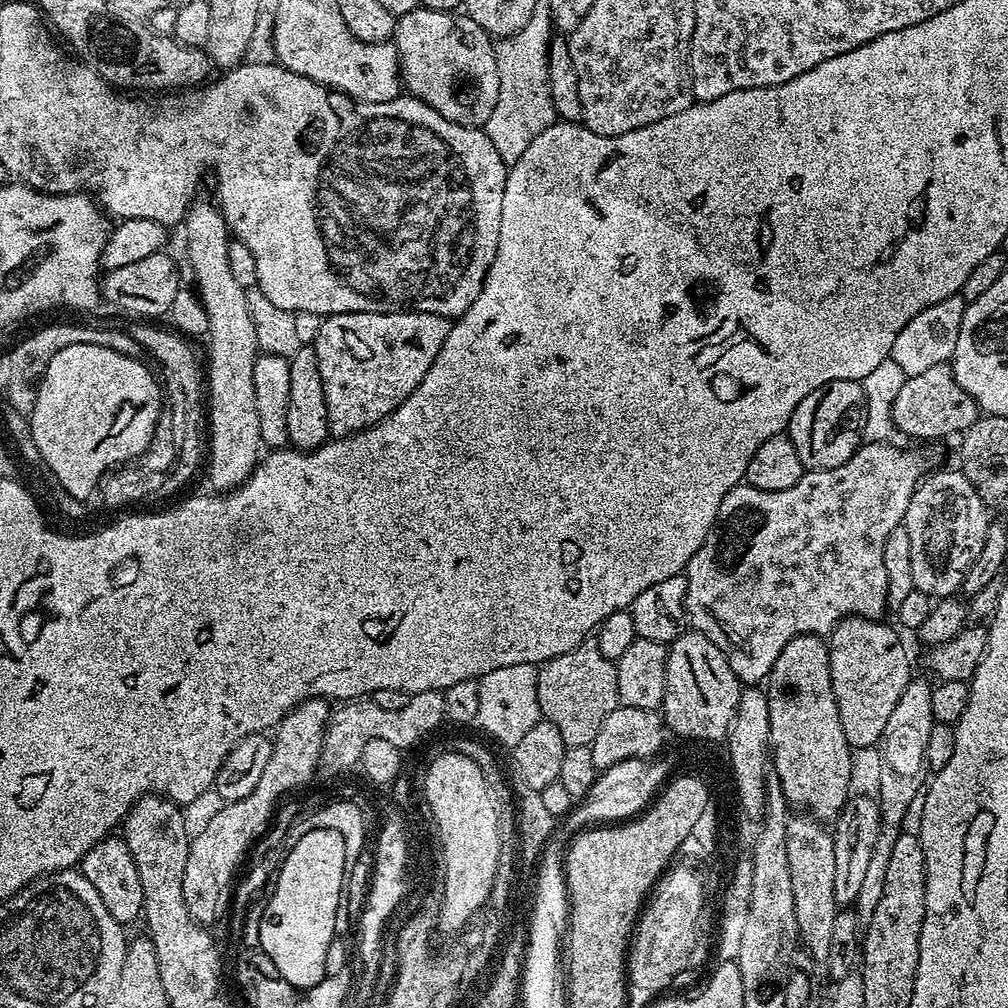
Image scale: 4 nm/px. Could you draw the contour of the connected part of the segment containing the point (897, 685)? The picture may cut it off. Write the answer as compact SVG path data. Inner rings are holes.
M847 616L836 625L827 637L828 657L830 658L830 682L834 690L834 702L838 706L838 718L842 722L842 734L846 734L849 748L877 745L882 738L886 722L894 711L894 706L902 696L912 668L908 665L908 652L900 641L901 633L895 627L883 624L883 619L868 620L864 616Z

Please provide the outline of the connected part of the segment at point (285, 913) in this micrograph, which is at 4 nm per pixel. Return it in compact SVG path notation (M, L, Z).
M318 829L317 832L308 833L299 839L298 844L289 851L289 856L286 858L285 865L282 866L274 876L274 899L271 906L263 905L262 914L258 916L259 923L259 946L266 957L266 960L276 967L275 975L284 979L292 988L307 989L315 986L321 979L324 978L327 969L327 954L331 950L333 941L335 941L338 933L338 913L342 907L342 866L346 865L346 846L340 840L340 835L337 832L332 832L329 829Z

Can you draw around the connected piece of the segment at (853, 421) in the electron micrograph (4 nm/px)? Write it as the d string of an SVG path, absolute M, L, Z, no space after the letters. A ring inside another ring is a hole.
M835 380L826 386L818 386L814 394L806 394L806 398L798 402L788 423L786 434L794 442L794 450L798 450L798 458L802 458L805 469L814 472L830 470L845 464L860 447L864 440L867 413L863 383L859 380Z

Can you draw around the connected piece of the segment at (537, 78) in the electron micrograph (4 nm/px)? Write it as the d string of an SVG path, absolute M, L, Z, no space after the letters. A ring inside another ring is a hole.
M537 7L536 12L512 36L505 36L495 45L498 62L498 102L494 106L494 114L482 126L484 133L494 142L494 150L498 150L498 158L511 166L522 158L526 146L542 134L551 124L557 123L558 117L548 85L548 47L554 38L552 32L552 16L544 9Z

